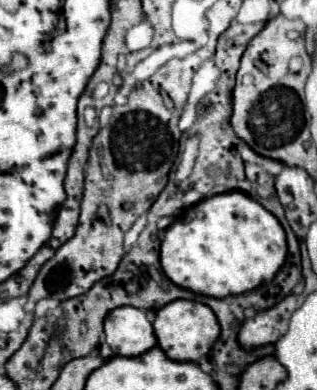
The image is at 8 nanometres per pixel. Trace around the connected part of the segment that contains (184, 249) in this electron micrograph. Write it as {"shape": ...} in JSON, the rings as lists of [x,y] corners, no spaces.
{"shape":[[[243,192],[217,194],[189,206],[165,230],[165,236],[161,240],[161,268],[165,276],[179,288],[187,288],[191,292],[211,298],[225,298],[255,290],[261,282],[273,280],[277,270],[283,266],[285,258],[287,258],[287,240],[283,226],[271,212],[267,212],[259,202],[255,202]]]}

